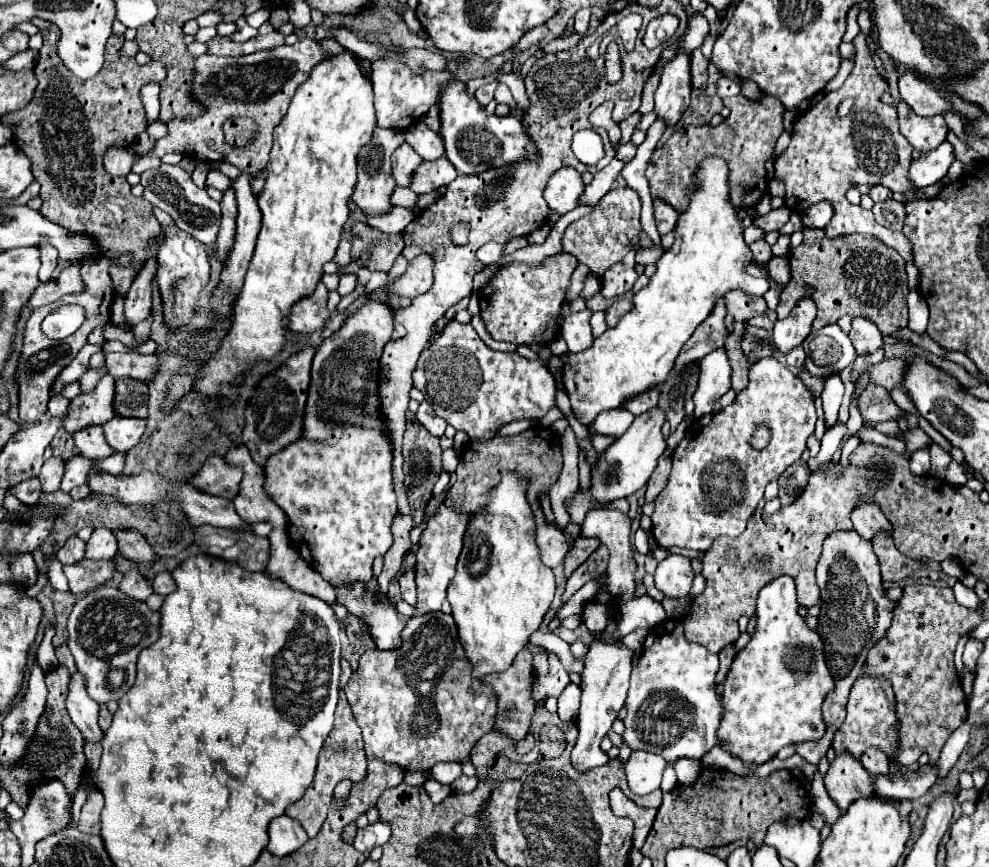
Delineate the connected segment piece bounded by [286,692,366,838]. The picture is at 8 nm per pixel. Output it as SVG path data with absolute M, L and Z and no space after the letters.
M340 692L340 702L338 702L338 708L336 708L336 720L334 720L334 730L330 734L330 738L326 738L324 742L324 748L320 752L320 758L318 758L318 768L316 768L316 776L312 780L312 784L308 786L306 794L292 806L286 808L286 816L294 818L300 822L300 826L306 830L306 834L312 838L318 834L324 818L326 818L326 810L328 810L328 804L332 800L332 794L334 794L334 788L340 780L344 778L350 778L352 782L358 782L360 778L364 778L366 774L366 756L364 756L364 742L362 742L362 732L360 732L360 726L356 724L354 716L352 716L352 710L348 706L348 702L344 700L344 694Z

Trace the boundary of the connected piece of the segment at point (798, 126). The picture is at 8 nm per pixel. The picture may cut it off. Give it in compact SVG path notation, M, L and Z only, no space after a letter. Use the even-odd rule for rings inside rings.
M860 32L854 38L854 70L846 78L844 86L836 92L826 94L812 110L800 114L794 124L790 146L776 158L776 178L786 184L786 206L796 212L804 212L808 206L822 202L824 198L832 202L834 216L826 226L826 234L846 236L854 232L872 234L886 246L894 248L908 264L912 262L912 242L902 234L876 222L871 210L854 205L844 198L846 190L852 184L882 184L890 190L900 190L902 194L908 190L916 190L908 176L908 168L912 164L912 146L902 138L898 130L896 108L890 108L882 102L882 94L890 92L886 78L878 72L868 42L868 34ZM844 98L854 98L856 104L846 118L836 116L836 108Z

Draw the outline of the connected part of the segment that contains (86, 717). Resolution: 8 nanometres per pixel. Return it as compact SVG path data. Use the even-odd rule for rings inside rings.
M76 672L70 680L70 692L68 692L68 700L66 700L66 708L68 714L74 722L74 726L82 732L86 742L102 742L104 732L100 730L98 725L99 704L96 704L88 692L84 690L84 678L80 678L80 674Z

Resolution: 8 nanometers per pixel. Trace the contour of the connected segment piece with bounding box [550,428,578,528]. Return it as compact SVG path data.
M568 428L562 434L560 442L562 442L562 454L564 454L564 468L558 482L550 488L550 502L552 502L556 524L562 528L568 528L570 514L566 508L566 500L570 500L574 492L578 490L578 444L576 444L572 428Z

